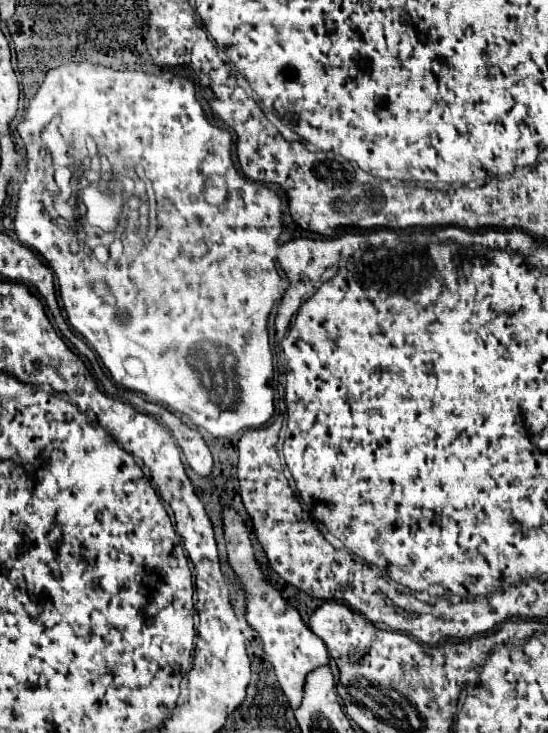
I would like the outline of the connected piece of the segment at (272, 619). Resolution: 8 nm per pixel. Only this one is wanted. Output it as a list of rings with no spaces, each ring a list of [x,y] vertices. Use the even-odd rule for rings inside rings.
[[[224,508],[222,516],[224,516],[224,538],[226,538],[226,548],[228,548],[228,562],[232,570],[238,574],[246,590],[246,620],[260,634],[264,652],[274,666],[278,684],[284,690],[292,710],[296,710],[302,702],[306,676],[320,666],[328,666],[328,660],[330,660],[328,650],[324,642],[302,622],[298,610],[292,608],[286,600],[282,600],[282,596],[264,580],[264,574],[260,572],[260,566],[254,560],[252,542],[250,542],[250,536],[246,532],[242,518],[230,508]]]

